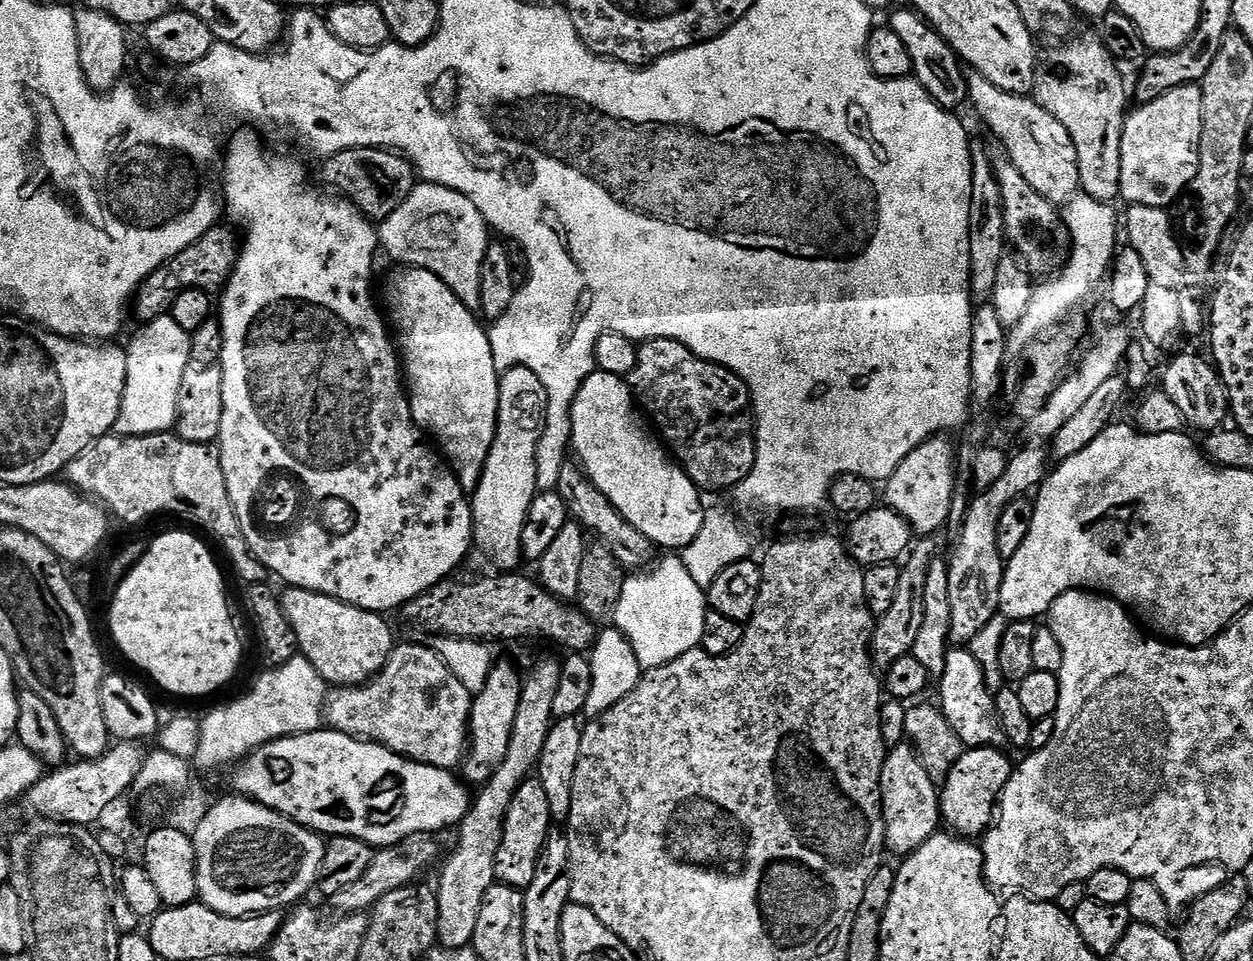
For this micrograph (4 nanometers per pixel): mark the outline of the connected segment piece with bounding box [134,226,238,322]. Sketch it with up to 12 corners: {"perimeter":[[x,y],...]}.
{"perimeter":[[217,226],[140,283],[140,322],[169,315],[182,290],[219,293],[238,236]]}

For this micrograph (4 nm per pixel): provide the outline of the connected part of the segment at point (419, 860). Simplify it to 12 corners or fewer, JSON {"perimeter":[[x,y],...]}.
{"perimeter":[[435,835],[373,851],[366,874],[330,897],[337,913],[367,913],[415,884],[436,859]]}

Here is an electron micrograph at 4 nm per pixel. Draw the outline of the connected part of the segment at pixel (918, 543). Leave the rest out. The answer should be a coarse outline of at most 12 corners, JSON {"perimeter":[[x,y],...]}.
{"perimeter":[[932,538],[913,543],[898,591],[875,621],[870,655],[877,669],[912,651],[922,627]]}

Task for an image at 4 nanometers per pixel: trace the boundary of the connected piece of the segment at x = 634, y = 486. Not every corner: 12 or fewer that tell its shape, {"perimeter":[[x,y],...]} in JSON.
{"perimeter":[[597,370],[570,448],[630,526],[664,550],[698,538],[701,489],[625,377]]}

